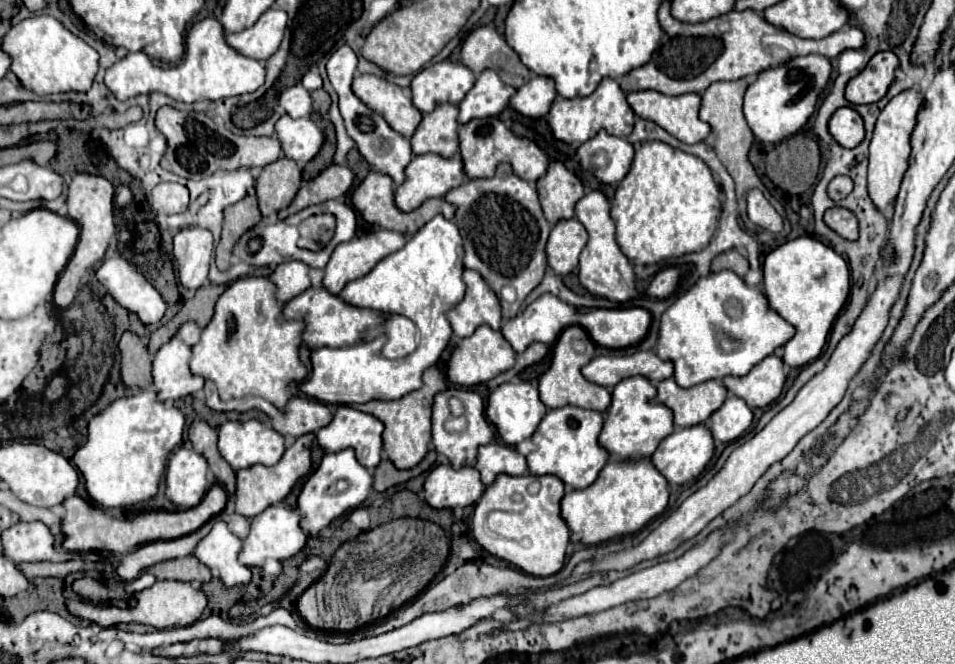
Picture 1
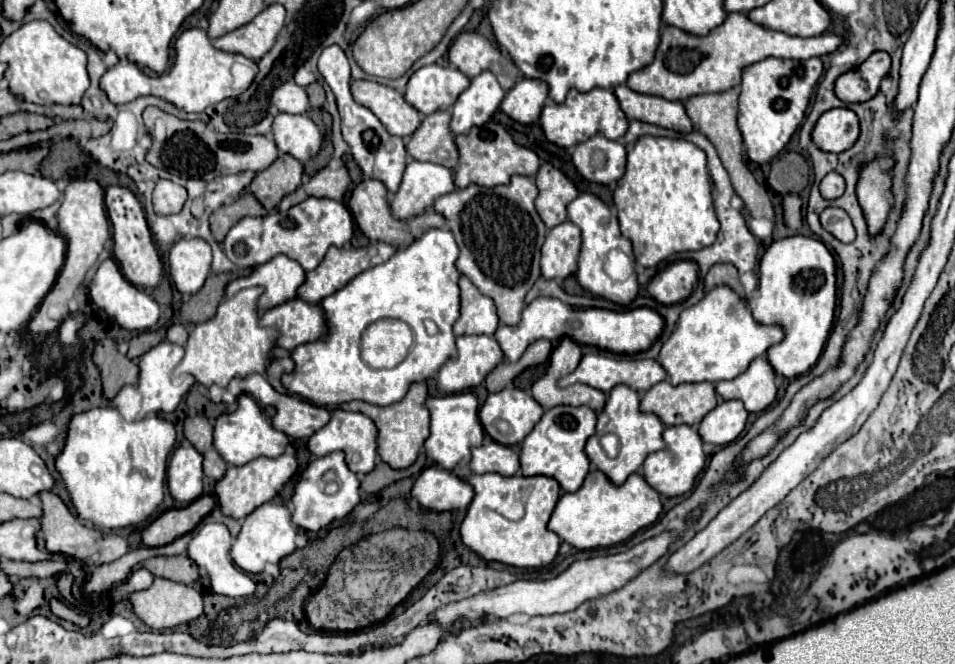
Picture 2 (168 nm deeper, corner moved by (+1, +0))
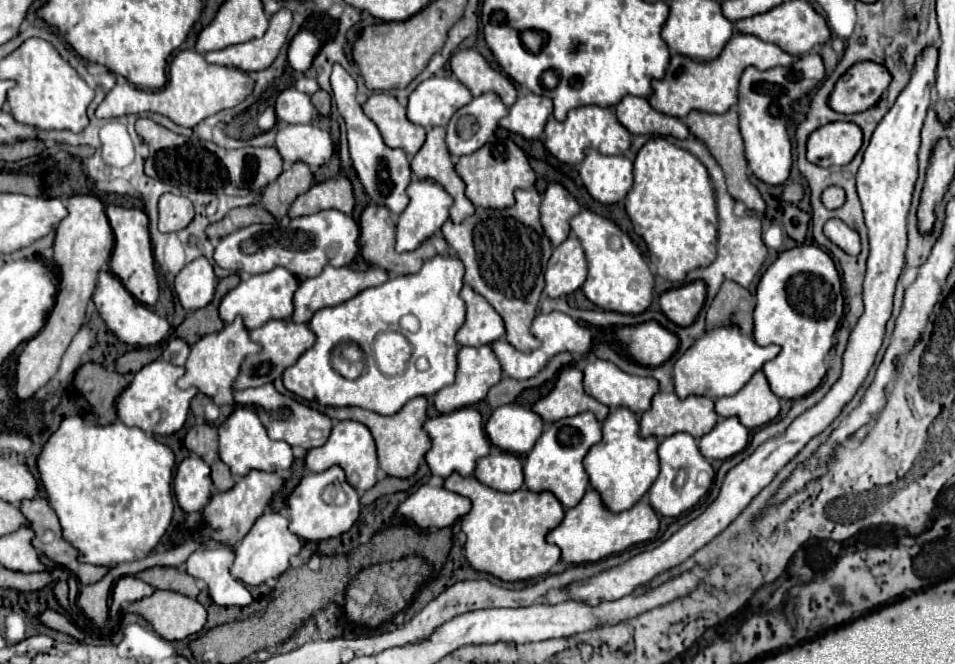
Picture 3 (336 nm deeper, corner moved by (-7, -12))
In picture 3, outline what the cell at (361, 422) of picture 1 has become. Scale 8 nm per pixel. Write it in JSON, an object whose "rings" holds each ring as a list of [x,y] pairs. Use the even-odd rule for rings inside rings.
{"rings":[[[342,420],[336,422],[330,438],[324,446],[320,448],[312,448],[308,450],[306,458],[306,468],[310,472],[324,472],[330,466],[340,466],[346,474],[346,482],[358,490],[358,494],[364,494],[368,488],[372,488],[376,484],[376,470],[378,470],[378,460],[376,460],[376,446],[374,446],[374,438],[370,434],[370,430],[360,424],[360,422],[352,422],[352,420]]]}

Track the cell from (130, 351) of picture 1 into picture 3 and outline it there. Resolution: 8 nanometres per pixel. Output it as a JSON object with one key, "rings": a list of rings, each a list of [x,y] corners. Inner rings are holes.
{"rings":[[[88,362],[78,368],[72,386],[86,398],[98,418],[98,424],[108,426],[116,422],[116,398],[128,386],[128,380],[122,374]]]}

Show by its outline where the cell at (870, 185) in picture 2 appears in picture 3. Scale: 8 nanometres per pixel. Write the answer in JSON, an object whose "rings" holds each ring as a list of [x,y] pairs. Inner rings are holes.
{"rings":[[[934,46],[926,48],[924,54],[920,54],[912,80],[908,86],[900,92],[894,106],[888,110],[888,114],[880,120],[876,126],[870,144],[864,152],[864,160],[860,164],[860,170],[856,174],[856,188],[858,196],[864,208],[868,238],[870,238],[870,256],[868,256],[868,272],[864,280],[864,314],[856,322],[856,326],[850,332],[848,346],[844,350],[844,370],[838,382],[830,388],[830,392],[810,410],[806,410],[802,416],[798,416],[782,434],[766,440],[760,444],[748,458],[744,458],[740,464],[736,464],[724,478],[718,498],[692,522],[682,526],[676,534],[672,534],[666,542],[662,542],[658,548],[642,552],[634,556],[632,560],[606,570],[586,582],[574,582],[568,588],[570,598],[586,602],[596,606],[600,600],[618,600],[622,596],[628,596],[634,592],[636,586],[648,584],[654,576],[660,572],[684,562],[690,558],[696,550],[700,550],[704,544],[708,544],[714,536],[718,536],[748,504],[750,500],[766,488],[774,476],[820,432],[824,432],[842,412],[842,408],[852,400],[852,396],[862,386],[864,378],[868,376],[868,370],[872,368],[876,354],[882,346],[886,322],[892,312],[892,296],[896,288],[896,280],[904,268],[904,250],[906,250],[906,216],[910,210],[910,200],[914,192],[914,184],[918,178],[918,148],[920,148],[920,130],[922,122],[926,118],[926,110],[930,106],[930,88],[934,84],[934,72],[938,62],[938,50]]]}

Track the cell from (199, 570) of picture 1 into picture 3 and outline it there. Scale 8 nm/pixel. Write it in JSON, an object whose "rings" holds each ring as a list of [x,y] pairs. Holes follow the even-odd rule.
{"rings":[[[148,568],[144,572],[138,572],[136,578],[144,580],[152,588],[174,590],[190,598],[196,598],[200,592],[196,586],[196,580],[188,572],[178,570],[178,568]]]}

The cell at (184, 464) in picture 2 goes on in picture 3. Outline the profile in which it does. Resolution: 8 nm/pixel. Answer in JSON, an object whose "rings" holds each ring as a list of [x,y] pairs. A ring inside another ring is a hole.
{"rings":[[[188,456],[180,462],[174,476],[174,496],[184,512],[200,512],[210,498],[210,466],[200,456]]]}

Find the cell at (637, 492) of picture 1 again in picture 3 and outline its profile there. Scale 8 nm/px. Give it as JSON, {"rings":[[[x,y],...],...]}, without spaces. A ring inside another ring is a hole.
{"rings":[[[590,488],[574,508],[566,510],[564,520],[554,530],[548,532],[546,540],[550,544],[556,544],[562,550],[562,562],[566,562],[566,564],[584,564],[584,562],[592,564],[592,562],[598,562],[598,560],[608,558],[612,554],[624,552],[626,548],[630,548],[634,544],[642,544],[642,542],[656,538],[658,528],[660,528],[660,522],[658,522],[658,516],[650,504],[638,502],[630,510],[624,510],[620,514],[612,514],[610,510],[604,508],[600,494]]]}

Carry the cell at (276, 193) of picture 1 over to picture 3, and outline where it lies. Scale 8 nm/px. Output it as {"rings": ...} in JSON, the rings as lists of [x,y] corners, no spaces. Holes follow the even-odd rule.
{"rings":[[[294,162],[288,170],[284,170],[276,178],[276,182],[266,186],[262,194],[262,204],[276,220],[282,220],[288,214],[290,204],[300,194],[304,194],[312,184],[314,184],[314,178],[308,164]]]}

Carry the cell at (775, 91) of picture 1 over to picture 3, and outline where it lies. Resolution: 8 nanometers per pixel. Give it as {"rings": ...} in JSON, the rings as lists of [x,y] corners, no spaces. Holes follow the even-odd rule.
{"rings":[[[808,52],[794,60],[790,66],[774,66],[760,72],[748,66],[742,72],[738,86],[738,114],[740,114],[740,134],[746,146],[746,160],[752,174],[766,184],[784,184],[792,168],[790,140],[786,124],[792,112],[792,102],[808,94],[824,78],[824,64],[816,52]]]}

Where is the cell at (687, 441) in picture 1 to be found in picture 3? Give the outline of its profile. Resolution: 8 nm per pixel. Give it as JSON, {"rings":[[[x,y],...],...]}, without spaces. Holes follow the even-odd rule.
{"rings":[[[678,432],[678,434],[672,434],[672,436],[660,440],[658,458],[660,458],[660,474],[648,492],[648,502],[656,514],[676,518],[682,512],[693,508],[706,496],[712,486],[712,480],[714,480],[714,470],[708,464],[708,460],[700,454],[696,440],[684,432]],[[678,470],[686,470],[686,482],[682,488],[674,486],[674,478],[676,478]]]}

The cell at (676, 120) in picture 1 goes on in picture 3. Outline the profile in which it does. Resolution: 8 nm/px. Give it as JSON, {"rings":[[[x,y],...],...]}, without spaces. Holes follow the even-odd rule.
{"rings":[[[626,96],[614,108],[618,122],[632,134],[658,134],[658,136],[674,136],[686,138],[690,132],[686,124],[674,116],[666,116],[650,108],[646,98]]]}

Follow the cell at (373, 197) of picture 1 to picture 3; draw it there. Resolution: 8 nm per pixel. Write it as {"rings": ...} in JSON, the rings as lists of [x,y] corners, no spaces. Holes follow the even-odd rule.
{"rings":[[[368,206],[362,216],[360,216],[360,248],[362,248],[362,256],[370,266],[378,266],[382,270],[386,270],[388,274],[400,276],[400,274],[416,274],[416,270],[420,270],[420,266],[428,260],[434,258],[436,254],[450,254],[448,244],[444,242],[444,238],[440,234],[432,236],[428,242],[422,244],[422,248],[414,250],[414,252],[404,252],[404,254],[396,254],[394,250],[394,230],[396,224],[390,218],[390,212],[384,206]]]}

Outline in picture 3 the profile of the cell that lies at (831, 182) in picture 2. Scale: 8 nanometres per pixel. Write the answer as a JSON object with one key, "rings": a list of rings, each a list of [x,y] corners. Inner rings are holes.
{"rings":[[[828,186],[824,192],[822,192],[822,204],[826,208],[840,208],[846,200],[846,194],[842,188],[838,186]]]}

